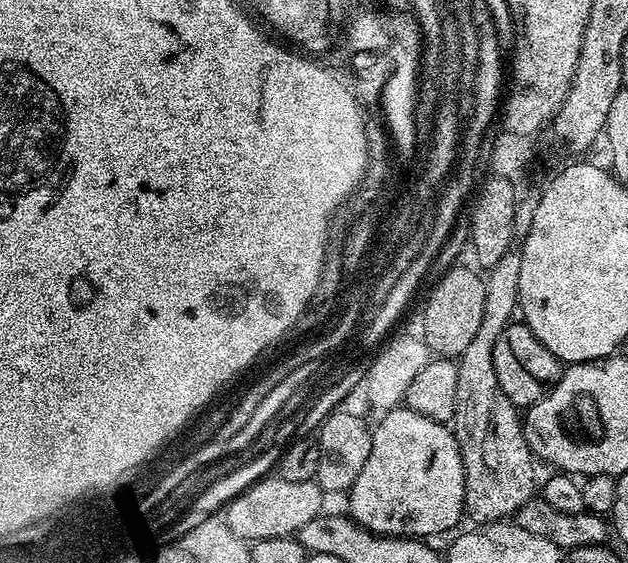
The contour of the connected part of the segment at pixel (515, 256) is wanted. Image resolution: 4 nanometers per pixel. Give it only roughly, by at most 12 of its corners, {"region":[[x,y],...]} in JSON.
{"region":[[521,253],[485,275],[484,317],[458,358],[452,429],[465,515],[503,521],[532,497],[519,409],[494,346],[520,306]]}

